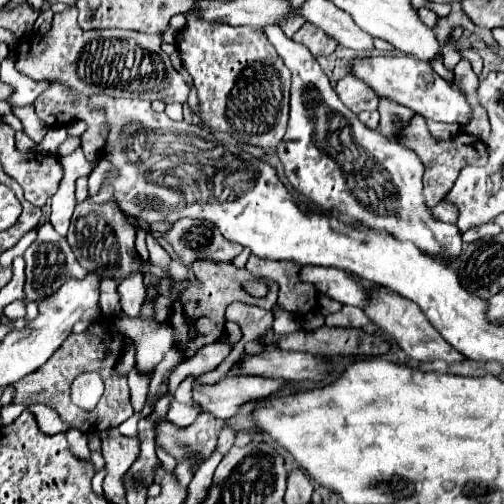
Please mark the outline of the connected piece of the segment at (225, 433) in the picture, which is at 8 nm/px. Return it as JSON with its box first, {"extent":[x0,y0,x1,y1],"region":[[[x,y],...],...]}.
{"extent":[216,427,236,455],"region":[[[227,427],[221,430],[218,436],[218,443],[216,449],[225,455],[231,447],[234,445],[236,439],[236,432],[231,427]]]}

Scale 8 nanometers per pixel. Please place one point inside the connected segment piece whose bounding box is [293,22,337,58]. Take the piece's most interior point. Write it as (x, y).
(319, 44)

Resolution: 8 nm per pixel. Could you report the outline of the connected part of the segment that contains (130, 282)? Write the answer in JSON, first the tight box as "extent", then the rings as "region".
{"extent":[123,274,145,316],"region":[[[133,274],[131,278],[127,278],[123,282],[123,312],[129,316],[137,316],[139,314],[139,306],[145,298],[145,286],[139,274]]]}

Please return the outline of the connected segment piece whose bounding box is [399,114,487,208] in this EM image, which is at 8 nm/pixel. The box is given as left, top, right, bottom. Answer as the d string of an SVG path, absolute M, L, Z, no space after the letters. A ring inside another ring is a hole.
M415 114L409 128L403 132L403 136L399 138L399 142L407 148L411 148L413 152L417 152L417 156L421 158L423 166L425 166L425 178L423 178L423 184L425 184L425 204L429 208L433 208L437 202L441 202L441 198L447 194L447 190L451 190L455 178L459 176L459 170L469 166L469 164L475 164L475 166L485 166L487 164L487 148L483 146L483 142L467 132L461 132L457 136L451 136L449 140L435 140L427 126L425 126L425 120Z

